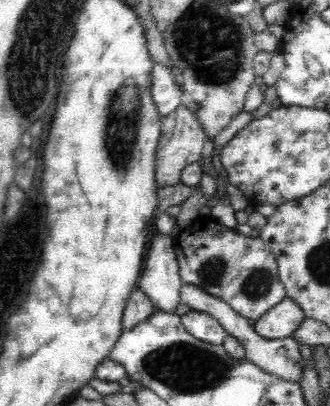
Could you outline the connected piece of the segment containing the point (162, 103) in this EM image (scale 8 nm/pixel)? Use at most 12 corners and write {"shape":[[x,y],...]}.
{"shape":[[151,68],[150,94],[160,118],[187,100],[172,69]]}

